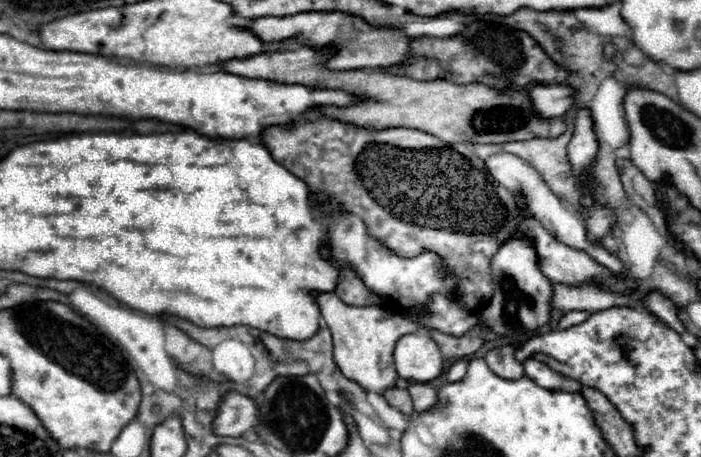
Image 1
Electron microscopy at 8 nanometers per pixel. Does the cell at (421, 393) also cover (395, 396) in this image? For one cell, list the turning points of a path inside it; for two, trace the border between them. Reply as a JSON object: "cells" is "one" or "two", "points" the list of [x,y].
{"cells":"two","points":[[408,390],[413,401],[413,406]]}

